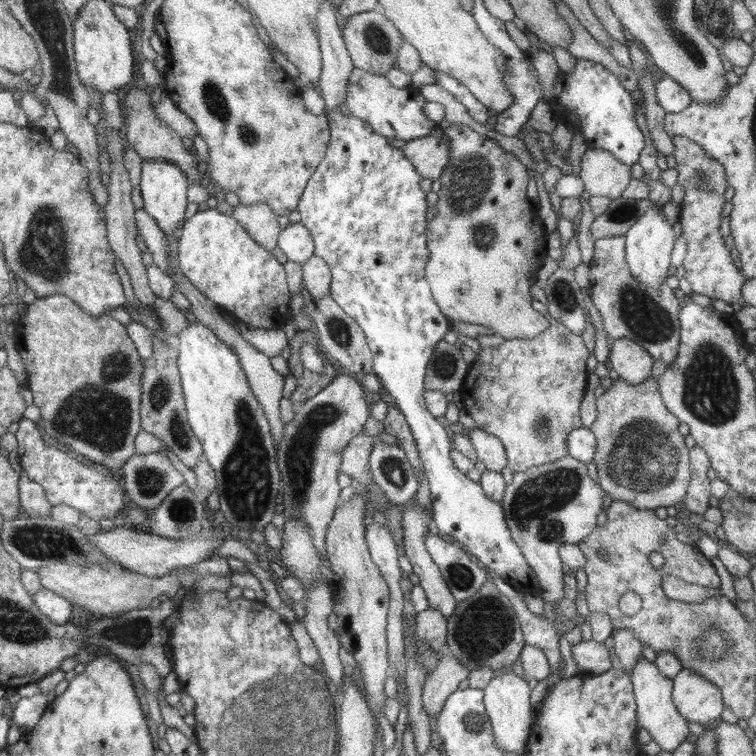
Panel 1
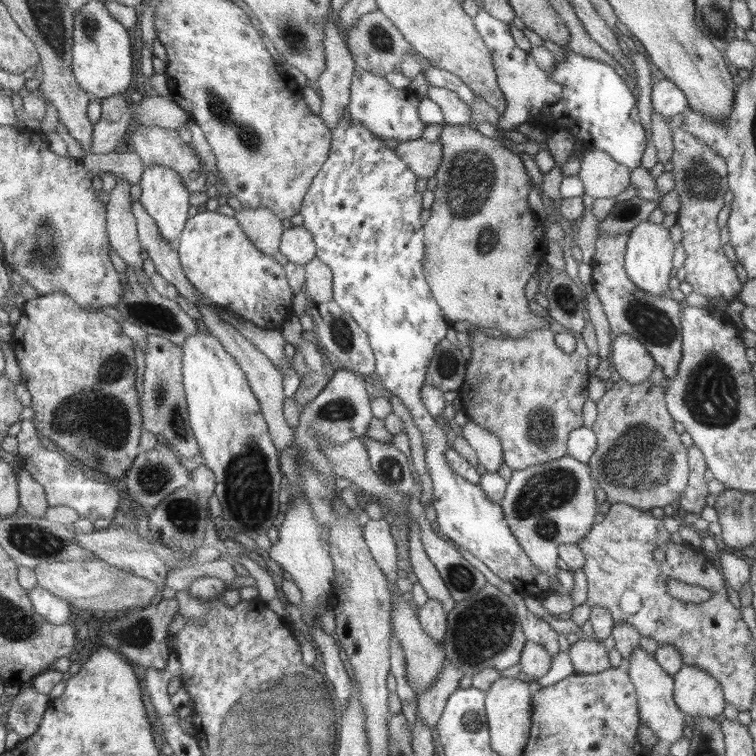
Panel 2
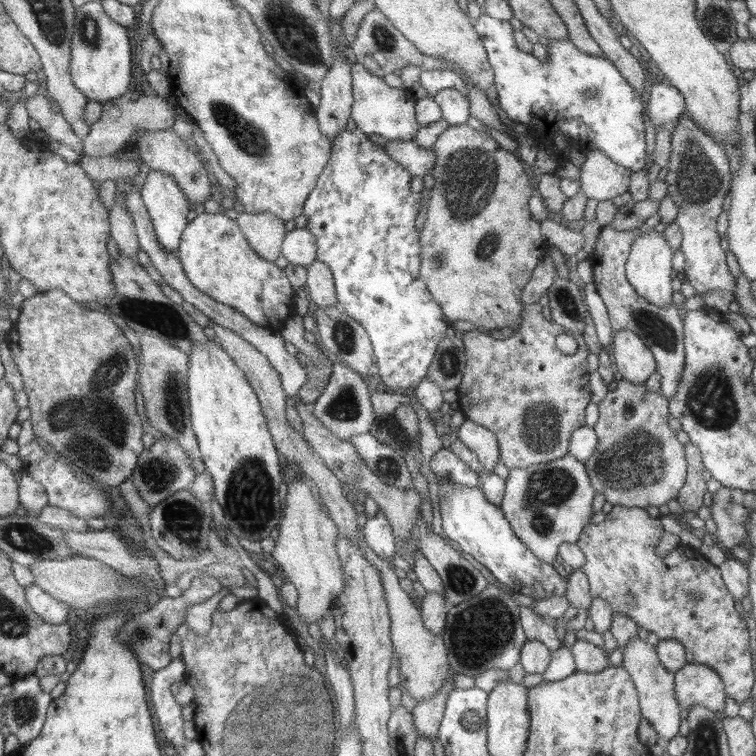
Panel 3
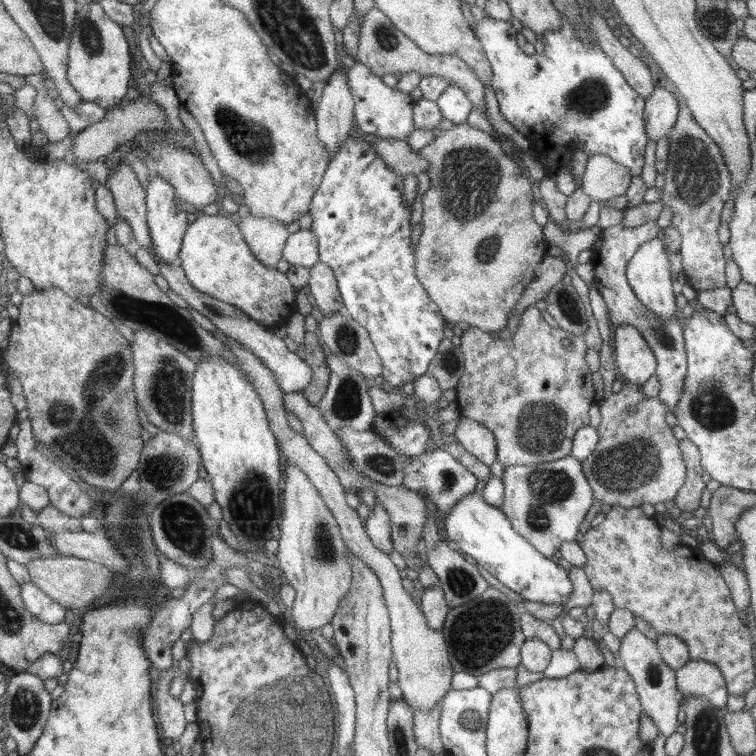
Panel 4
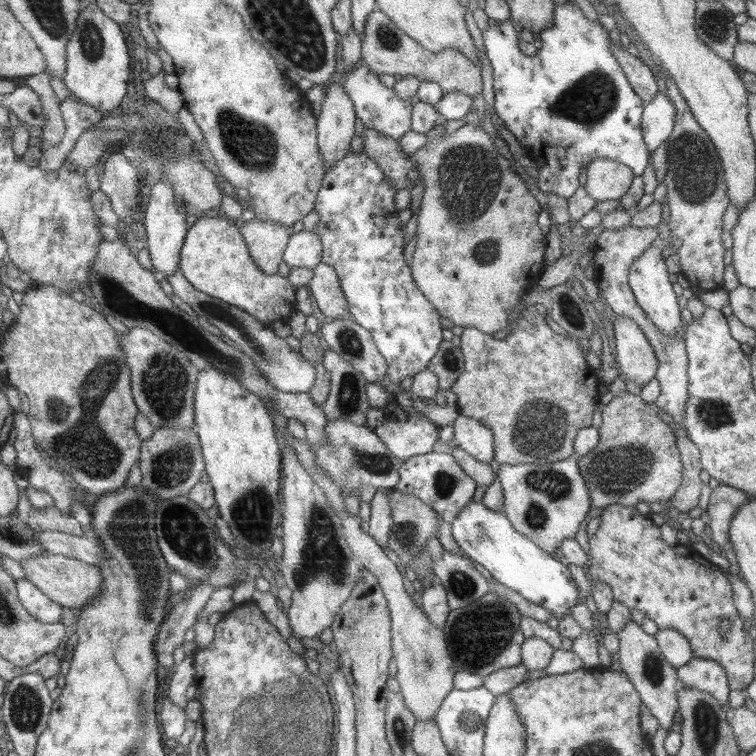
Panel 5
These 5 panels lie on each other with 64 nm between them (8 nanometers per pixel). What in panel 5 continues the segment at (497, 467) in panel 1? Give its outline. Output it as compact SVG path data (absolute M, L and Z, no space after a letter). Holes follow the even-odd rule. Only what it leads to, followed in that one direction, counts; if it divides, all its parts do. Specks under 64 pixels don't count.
M460 414L452 426L454 426L452 444L462 448L479 462L490 465L495 460L493 434L480 421Z

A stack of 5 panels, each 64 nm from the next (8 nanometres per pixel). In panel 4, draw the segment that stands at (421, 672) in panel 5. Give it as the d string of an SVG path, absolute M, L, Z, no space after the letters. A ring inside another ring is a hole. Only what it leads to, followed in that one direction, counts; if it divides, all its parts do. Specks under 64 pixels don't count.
M227 336L225 344L228 346L228 350L236 356L242 370L248 374L254 390L260 395L270 431L277 441L277 446L280 446L279 450L286 456L286 461L304 472L322 501L328 506L328 510L332 512L336 522L338 522L346 548L378 575L389 612L391 649L393 662L396 663L398 669L397 684L403 695L402 700L413 709L432 709L452 688L452 675L455 673L442 632L432 630L426 624L426 618L422 614L421 608L418 608L416 601L412 599L412 595L402 587L403 578L398 573L399 569L390 561L388 555L383 554L373 546L356 509L352 509L348 505L345 498L346 488L341 486L336 474L327 466L324 458L310 447L303 434L295 432L289 426L287 422L288 413L283 403L285 392L280 389L272 370L262 363L262 359L258 359L254 353L246 349L238 339Z

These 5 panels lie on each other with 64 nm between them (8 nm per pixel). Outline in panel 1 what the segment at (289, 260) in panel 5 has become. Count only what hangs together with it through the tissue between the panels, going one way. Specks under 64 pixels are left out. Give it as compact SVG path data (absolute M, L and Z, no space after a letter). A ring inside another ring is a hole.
M300 222L290 223L280 231L277 245L288 259L298 264L308 261L315 251L313 236Z

